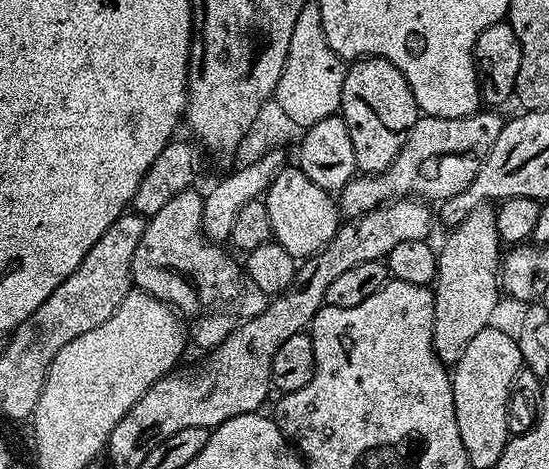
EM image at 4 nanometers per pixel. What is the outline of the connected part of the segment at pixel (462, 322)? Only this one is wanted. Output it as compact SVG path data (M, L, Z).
M490 204L479 205L446 236L447 242L443 249L441 245L438 254L439 266L433 282L433 345L439 360L451 367L457 359L461 359L461 351L469 347L469 339L492 324L491 316L501 298L501 242L495 209Z

